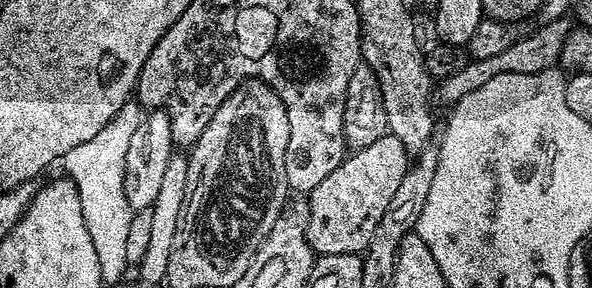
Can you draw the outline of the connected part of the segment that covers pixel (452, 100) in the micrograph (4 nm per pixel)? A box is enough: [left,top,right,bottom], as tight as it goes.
[436,18,572,105]

